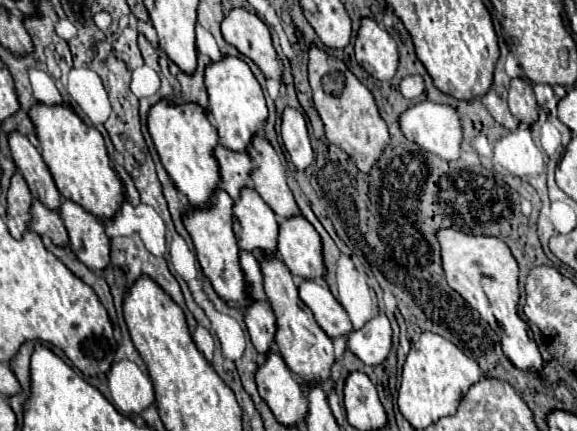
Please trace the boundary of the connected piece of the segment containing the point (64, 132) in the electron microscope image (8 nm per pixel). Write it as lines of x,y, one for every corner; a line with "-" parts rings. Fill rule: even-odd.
35,102
29,110
29,118
35,126
35,136
39,140
43,160
61,196
75,200
77,204
87,208
87,212
95,214
101,220
111,218
119,210
125,194
121,188
121,180
109,166
109,156
101,132
93,126
87,126
67,104
49,106
43,102

